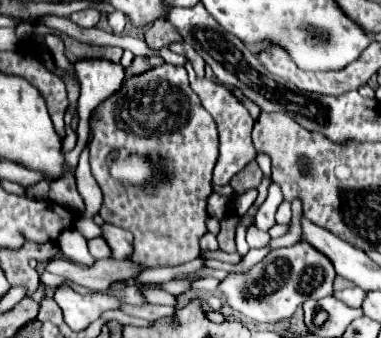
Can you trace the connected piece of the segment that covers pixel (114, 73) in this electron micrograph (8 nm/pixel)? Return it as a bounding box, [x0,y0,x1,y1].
[64,59,124,169]

